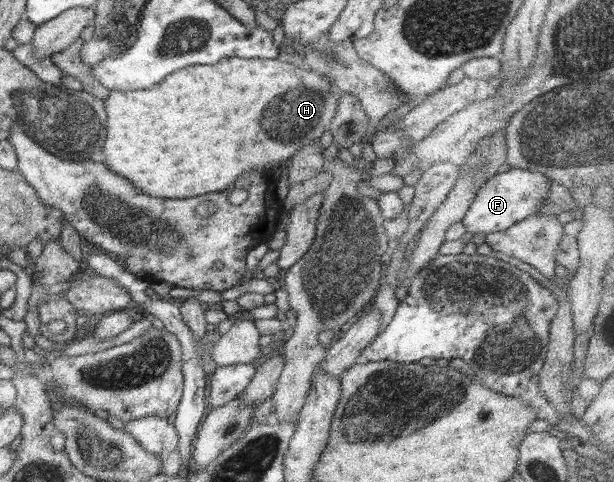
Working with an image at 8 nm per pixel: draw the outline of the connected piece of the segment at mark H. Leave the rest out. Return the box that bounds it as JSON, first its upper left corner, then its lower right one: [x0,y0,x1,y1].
[103,56,339,199]

